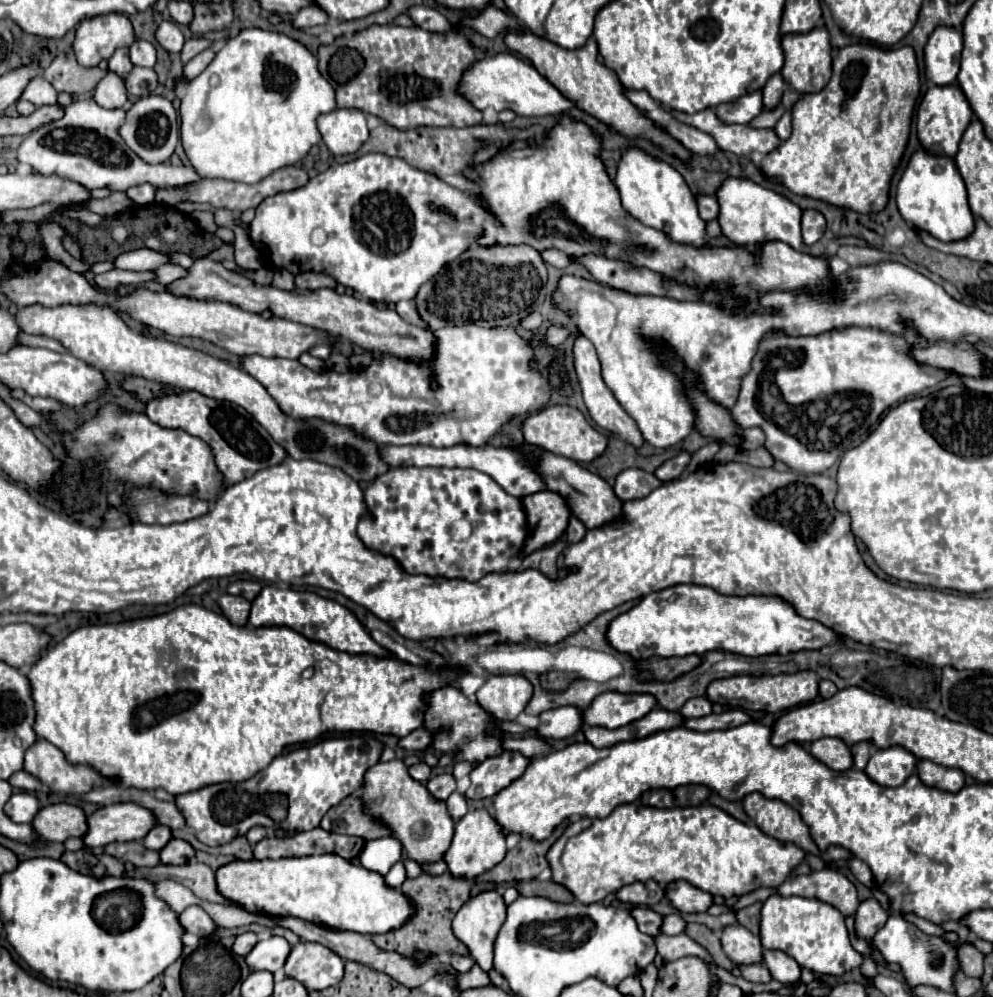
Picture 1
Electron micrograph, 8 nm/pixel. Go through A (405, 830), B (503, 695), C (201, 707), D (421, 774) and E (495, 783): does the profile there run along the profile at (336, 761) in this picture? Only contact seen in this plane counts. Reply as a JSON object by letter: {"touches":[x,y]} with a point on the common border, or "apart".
{"A":{"touches":[365,773]},"B":"apart","C":{"touches":[250,776]},"D":"apart","E":"apart"}

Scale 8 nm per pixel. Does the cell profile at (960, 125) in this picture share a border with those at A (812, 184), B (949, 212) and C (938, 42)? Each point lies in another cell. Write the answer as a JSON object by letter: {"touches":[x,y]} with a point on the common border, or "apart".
{"A":{"touches":[915,110]},"B":{"touches":[935,153]},"C":{"touches":[943,85]}}

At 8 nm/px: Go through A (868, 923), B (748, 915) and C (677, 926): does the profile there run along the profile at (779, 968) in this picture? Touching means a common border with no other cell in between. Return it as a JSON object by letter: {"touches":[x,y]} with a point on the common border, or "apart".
{"A":"apart","B":"apart","C":"apart"}

